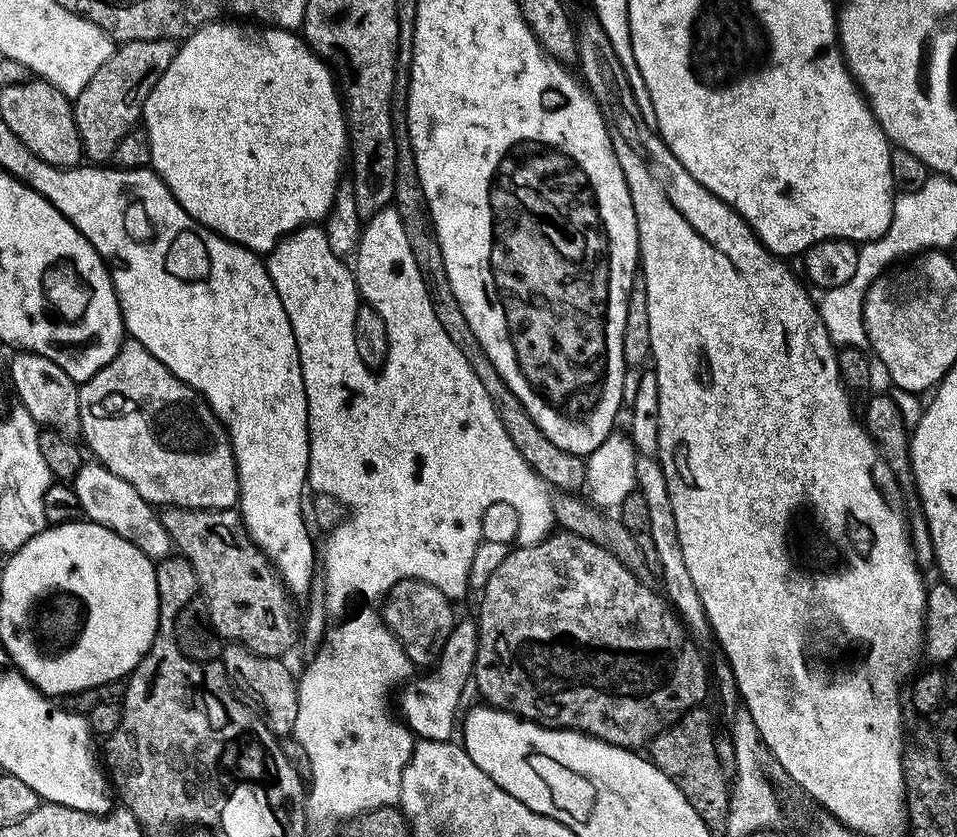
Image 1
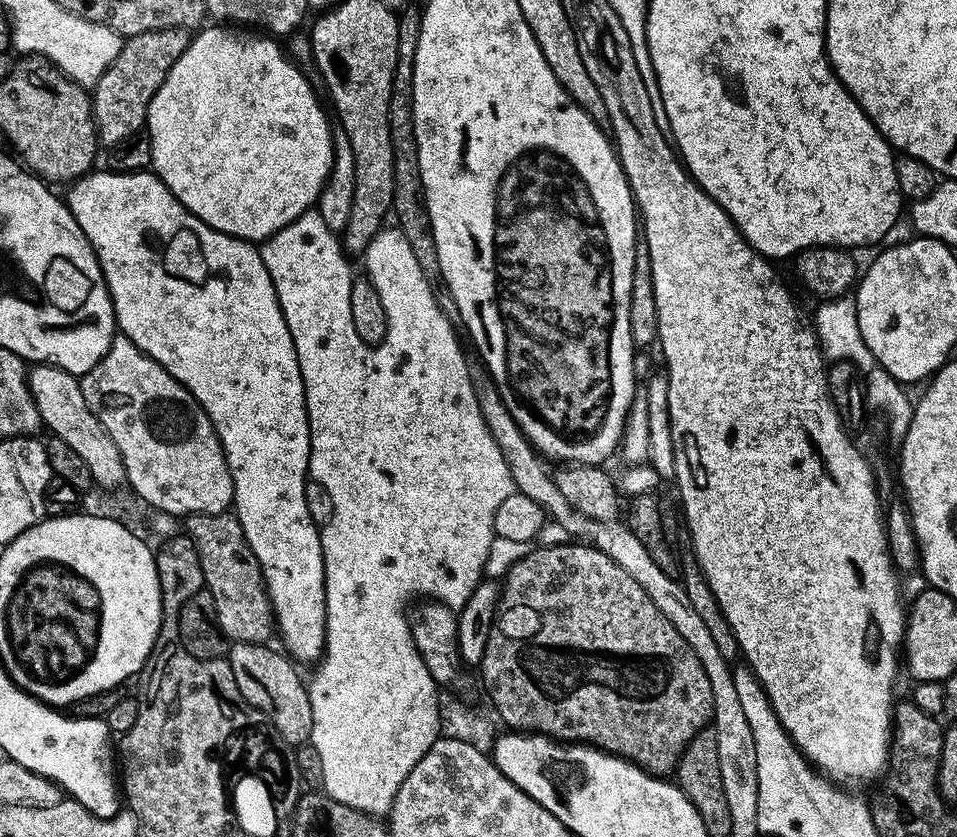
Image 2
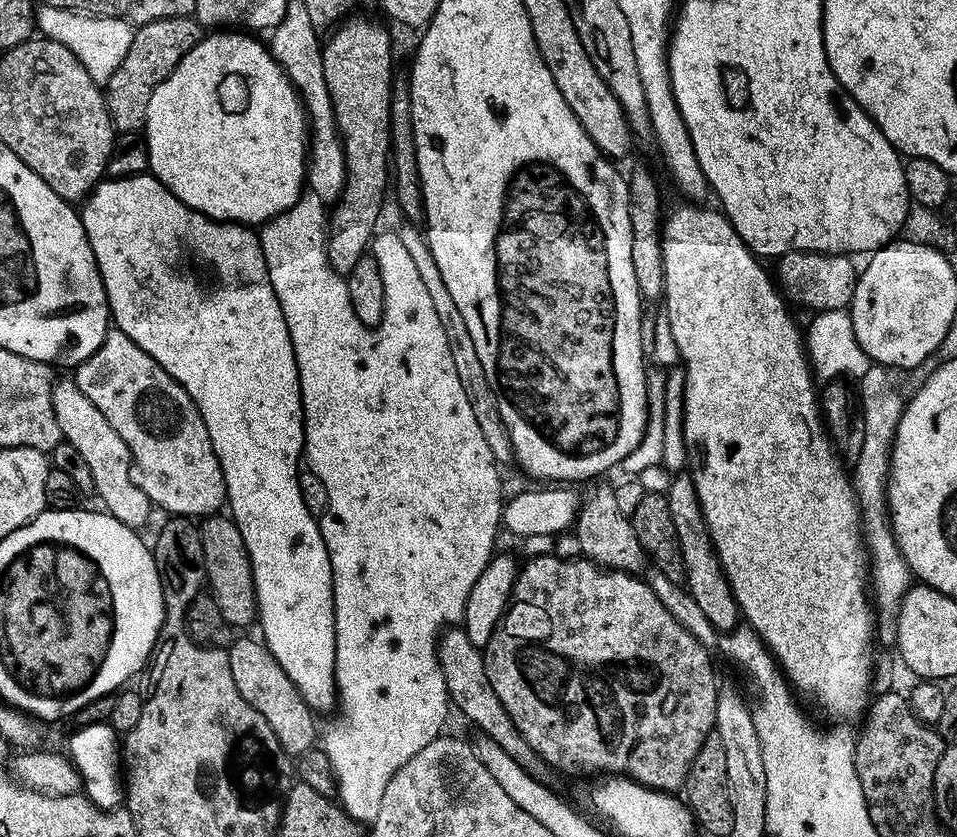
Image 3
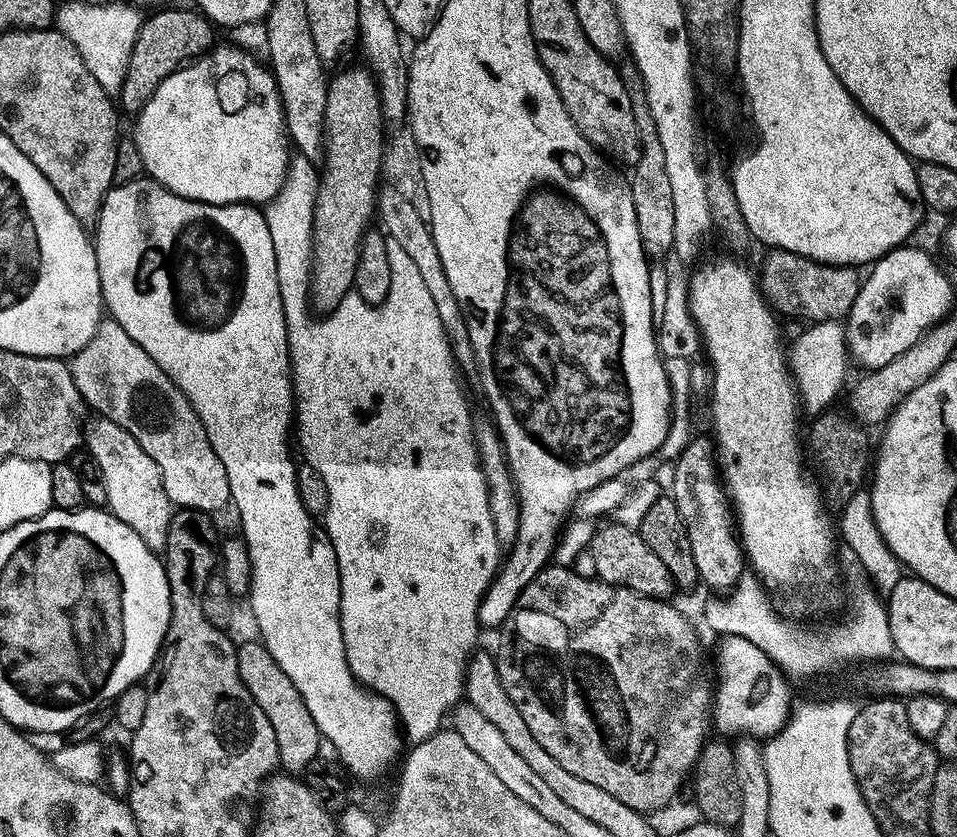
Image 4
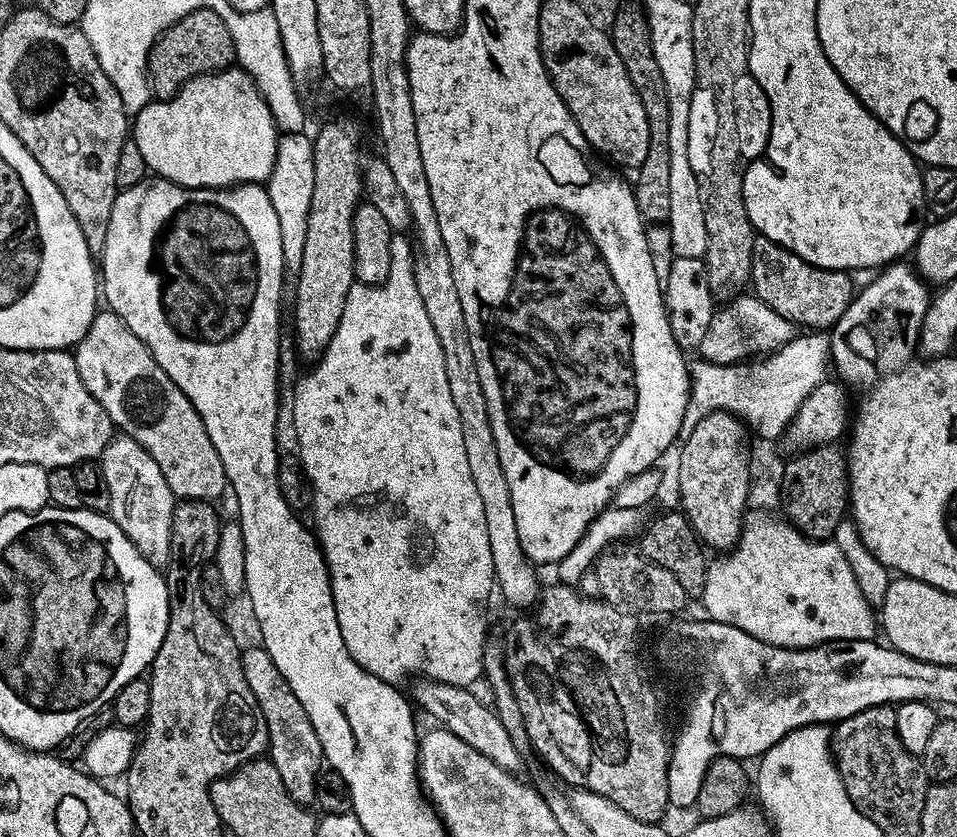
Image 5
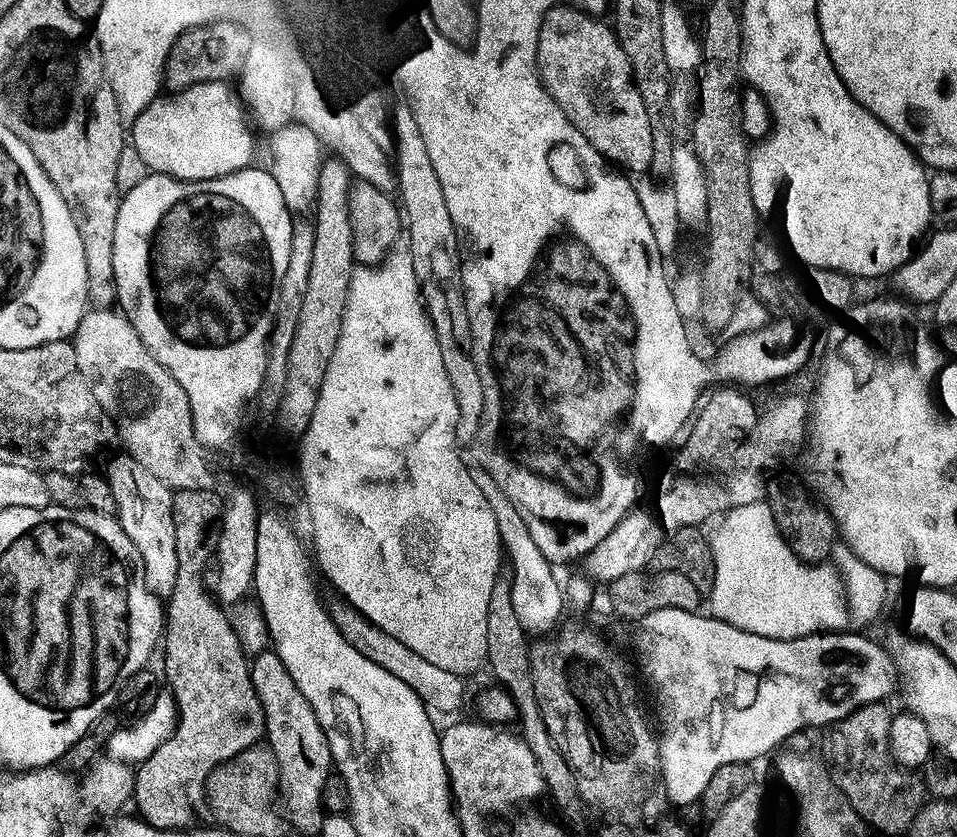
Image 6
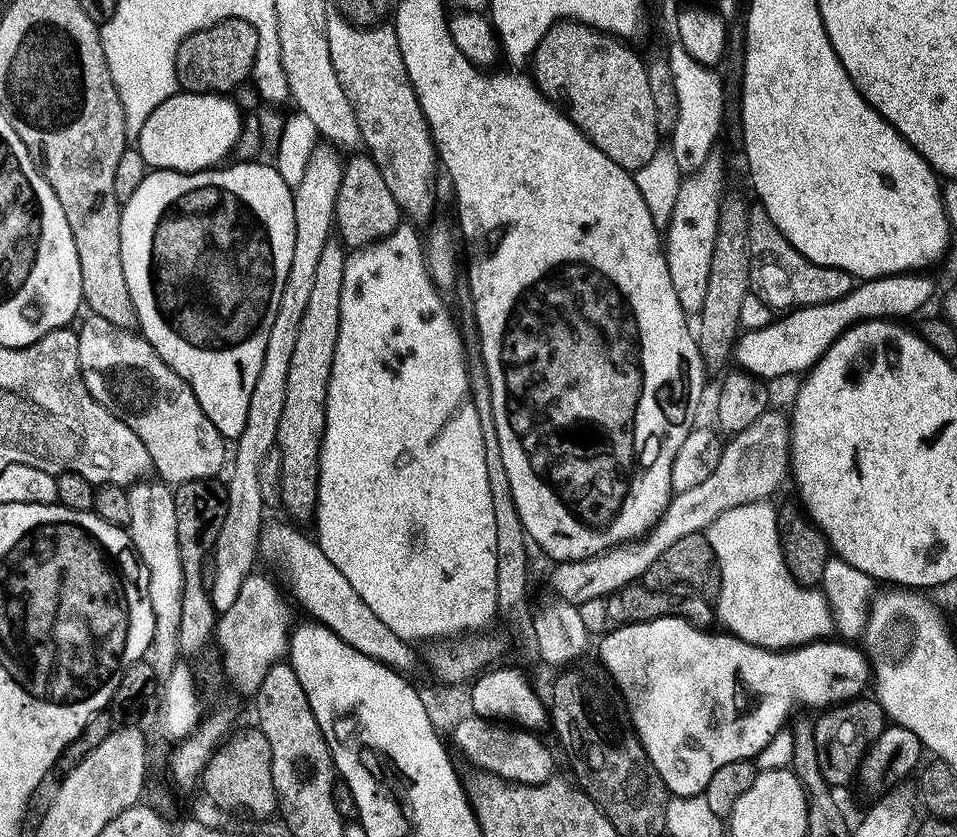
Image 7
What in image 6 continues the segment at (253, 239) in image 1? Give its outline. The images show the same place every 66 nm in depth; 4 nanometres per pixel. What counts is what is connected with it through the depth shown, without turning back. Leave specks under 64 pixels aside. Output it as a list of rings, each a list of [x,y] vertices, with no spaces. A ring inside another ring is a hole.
[[[206,82],[173,91],[172,96],[157,98],[137,120],[130,124],[130,143],[142,154],[153,173],[177,176],[179,180],[209,180],[247,168],[252,160],[252,128],[246,104],[228,82]]]

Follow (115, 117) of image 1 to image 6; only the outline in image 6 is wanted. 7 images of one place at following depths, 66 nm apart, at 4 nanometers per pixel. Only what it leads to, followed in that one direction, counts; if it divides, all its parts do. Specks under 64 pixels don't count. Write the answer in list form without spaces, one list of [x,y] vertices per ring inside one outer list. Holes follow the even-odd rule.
[[[217,20],[211,24],[198,24],[187,28],[176,39],[164,63],[164,84],[172,90],[189,88],[206,82],[228,82],[248,59],[248,38],[239,24],[229,20]]]

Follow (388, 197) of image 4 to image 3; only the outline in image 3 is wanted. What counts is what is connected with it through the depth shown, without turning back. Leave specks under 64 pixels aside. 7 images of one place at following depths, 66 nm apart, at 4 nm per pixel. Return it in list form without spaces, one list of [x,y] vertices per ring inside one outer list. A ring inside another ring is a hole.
[[[404,222],[399,225],[398,231],[402,238],[402,246],[406,246],[406,250],[410,253],[410,258],[414,261],[414,266],[421,275],[422,282],[425,283],[426,290],[430,293],[430,300],[437,311],[438,320],[442,324],[442,330],[446,333],[446,340],[450,345],[451,358],[454,360],[454,366],[457,367],[458,378],[461,379],[462,388],[466,393],[466,398],[473,407],[474,418],[481,427],[482,436],[486,440],[486,444],[490,447],[490,452],[494,454],[497,465],[504,464],[513,465],[515,463],[515,452],[513,450],[513,442],[506,430],[505,423],[502,422],[501,411],[498,408],[497,395],[494,394],[493,388],[490,386],[486,370],[479,361],[478,352],[475,349],[474,340],[470,338],[470,330],[467,329],[466,322],[463,321],[462,314],[459,313],[454,303],[454,298],[450,292],[446,290],[446,284],[442,281],[442,274],[438,269],[438,262],[434,261],[434,254],[430,250],[425,233],[420,232],[415,223]]]

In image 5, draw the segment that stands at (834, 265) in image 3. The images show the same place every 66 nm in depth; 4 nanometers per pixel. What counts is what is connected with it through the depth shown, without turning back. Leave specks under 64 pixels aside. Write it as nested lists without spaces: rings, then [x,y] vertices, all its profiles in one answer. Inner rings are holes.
[[[760,246],[752,256],[750,284],[756,287],[754,295],[762,303],[795,326],[804,330],[828,330],[846,314],[852,301],[854,287],[848,276],[851,275],[839,268],[815,268],[805,260],[786,258],[779,246]]]

